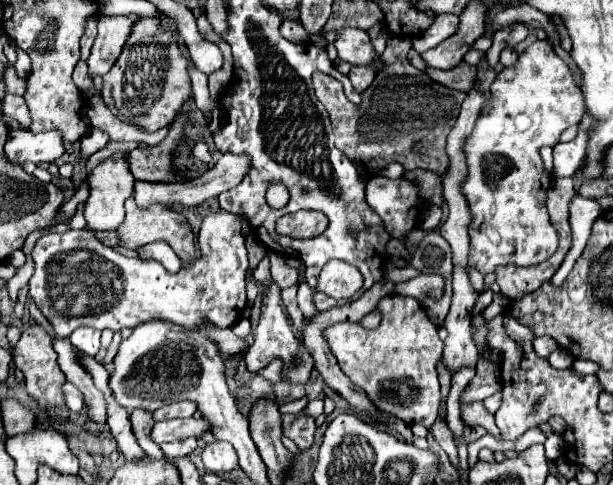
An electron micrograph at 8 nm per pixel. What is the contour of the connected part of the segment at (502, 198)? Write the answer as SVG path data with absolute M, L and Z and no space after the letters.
M544 39L544 41L536 41L532 43L524 53L518 55L518 61L510 67L506 67L504 71L500 71L494 79L494 83L490 85L490 93L492 93L492 99L490 99L490 109L488 111L482 111L480 117L476 119L476 125L472 129L472 133L468 135L468 141L464 145L464 153L466 153L466 165L468 165L468 177L464 179L464 197L468 201L468 209L472 213L472 225L468 227L468 233L470 233L470 253L468 253L468 265L470 267L476 267L480 273L494 273L498 265L518 265L518 267L530 267L530 265L538 265L542 261L546 261L550 255L554 255L554 251L558 249L558 233L554 231L550 219L548 219L548 211L546 211L546 191L552 187L552 175L546 171L544 163L542 163L542 157L538 155L538 149L544 147L544 145L556 145L558 143L558 137L560 133L570 127L570 125L578 125L584 117L584 95L580 93L580 87L574 83L574 77L566 65L566 61L562 61L552 45Z

